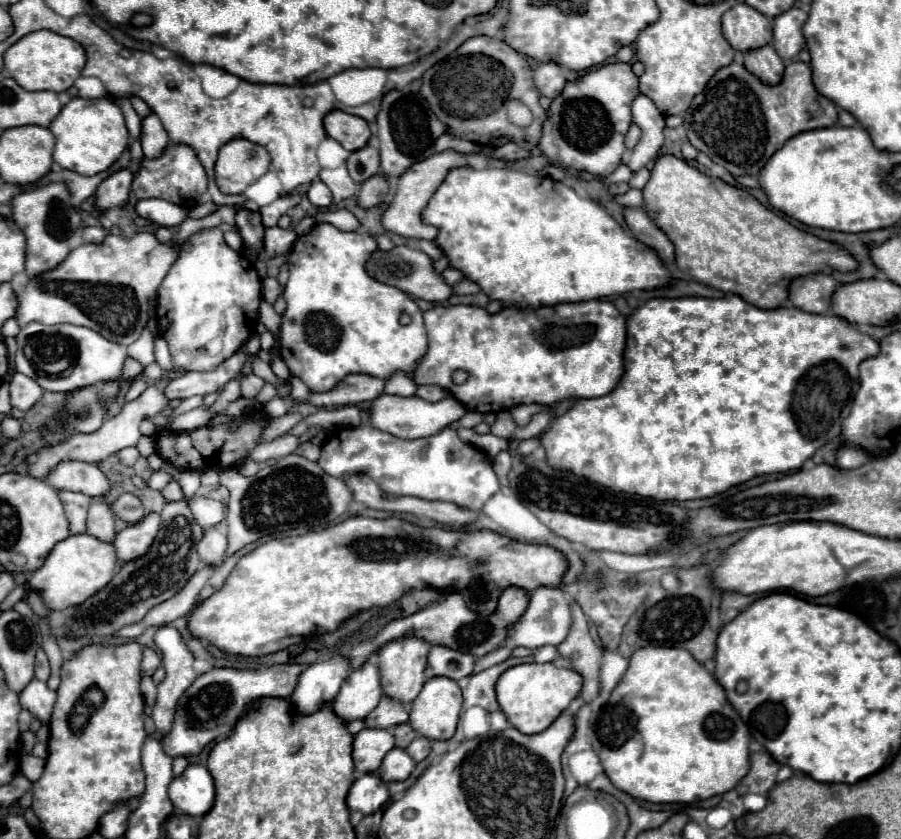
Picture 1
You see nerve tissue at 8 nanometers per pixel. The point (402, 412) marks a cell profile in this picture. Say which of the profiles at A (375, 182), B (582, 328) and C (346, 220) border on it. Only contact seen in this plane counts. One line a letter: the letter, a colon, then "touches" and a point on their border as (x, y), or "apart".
A: apart
B: touches (459, 401)
C: apart

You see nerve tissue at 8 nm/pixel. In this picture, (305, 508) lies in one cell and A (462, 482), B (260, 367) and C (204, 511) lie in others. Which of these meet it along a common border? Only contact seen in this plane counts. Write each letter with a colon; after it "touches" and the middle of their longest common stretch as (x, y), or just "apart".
A: touches (326, 471)
B: apart
C: touches (225, 512)

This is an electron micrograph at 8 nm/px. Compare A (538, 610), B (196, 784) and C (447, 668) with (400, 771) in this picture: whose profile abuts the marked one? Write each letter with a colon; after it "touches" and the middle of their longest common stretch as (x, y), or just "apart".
A: apart
B: apart
C: apart

